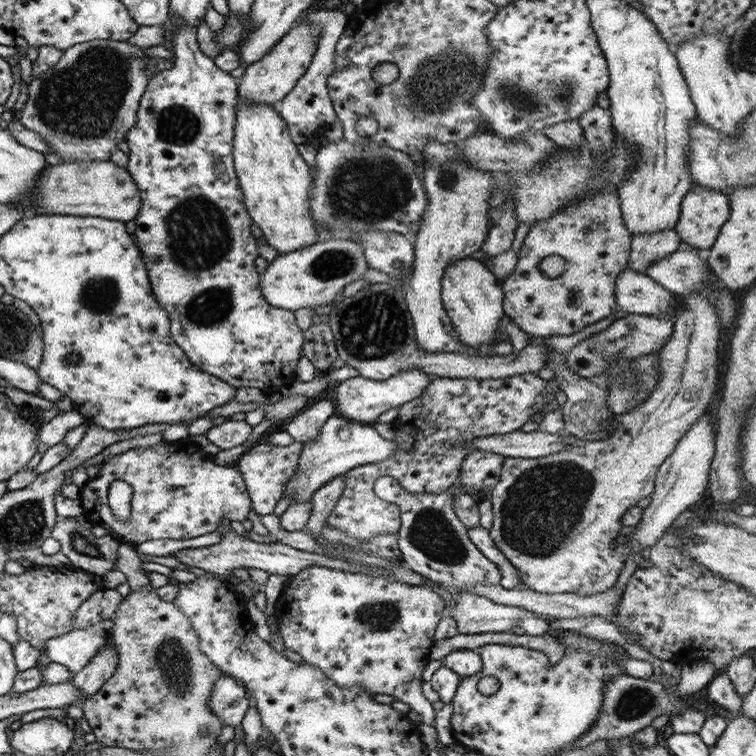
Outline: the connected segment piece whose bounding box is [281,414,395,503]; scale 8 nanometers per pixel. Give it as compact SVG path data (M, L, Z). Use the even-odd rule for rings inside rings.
M334 414L321 425L315 438L302 444L297 467L293 475L287 479L285 492L281 493L281 498L284 496L291 498L291 503L308 502L316 490L335 476L340 476L362 464L386 460L394 451L394 442L379 436L372 424L351 422Z

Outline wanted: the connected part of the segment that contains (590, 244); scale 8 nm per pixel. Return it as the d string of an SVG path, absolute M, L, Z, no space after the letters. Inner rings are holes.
M615 191L595 192L592 196L580 196L580 202L558 209L554 216L529 228L517 252L517 262L512 272L502 280L502 307L509 319L528 336L569 336L583 327L592 325L609 315L619 313L615 302L613 284L617 275L626 268L632 235L623 225L618 196ZM545 256L561 256L565 270L557 278L545 278L537 264Z

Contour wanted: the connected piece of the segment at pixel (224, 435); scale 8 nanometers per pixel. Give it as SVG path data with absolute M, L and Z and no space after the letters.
M227 417L218 425L212 425L204 436L217 448L227 450L245 441L251 429L252 427L243 418L233 420Z

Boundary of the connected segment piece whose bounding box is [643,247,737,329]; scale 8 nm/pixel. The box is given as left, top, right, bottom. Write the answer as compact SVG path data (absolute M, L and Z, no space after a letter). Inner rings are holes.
M682 247L682 249L665 256L657 262L653 262L651 266L645 268L643 274L647 275L651 280L660 284L665 290L675 293L681 298L685 294L699 294L703 298L707 298L709 304L713 304L715 308L715 314L717 316L721 329L729 328L737 316L735 312L735 302L733 298L725 292L726 288L720 284L720 282L711 281L709 279L708 262L705 260L705 253L702 253L699 249L690 249L688 247Z

